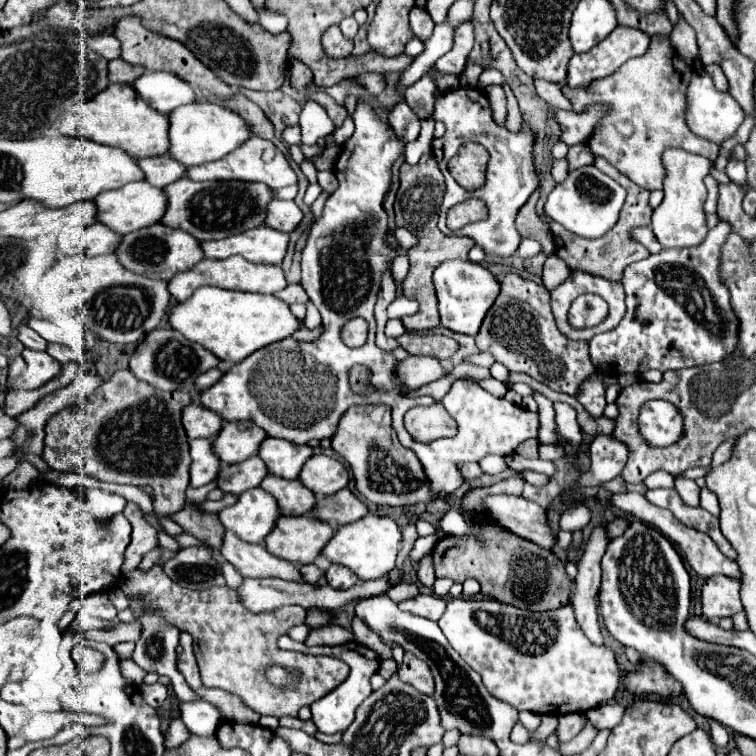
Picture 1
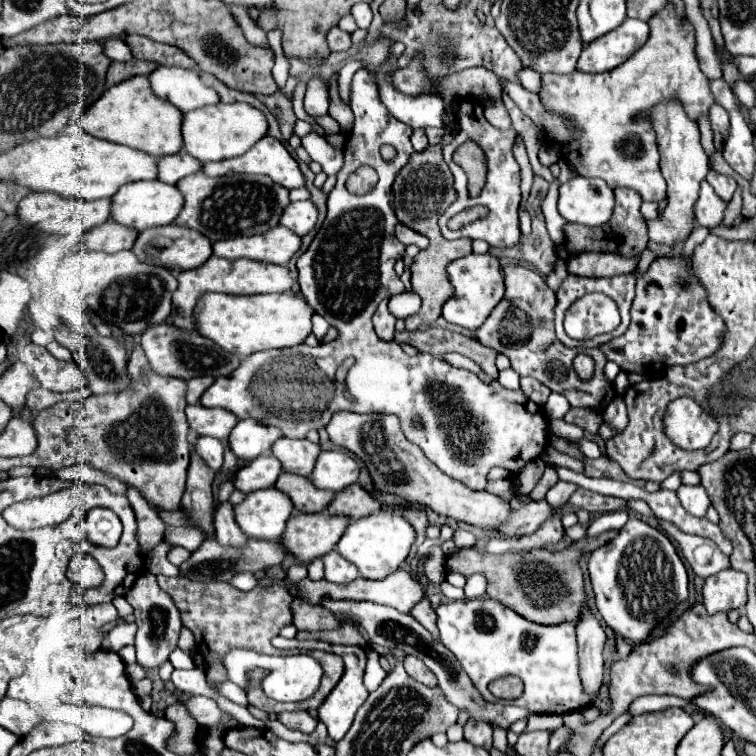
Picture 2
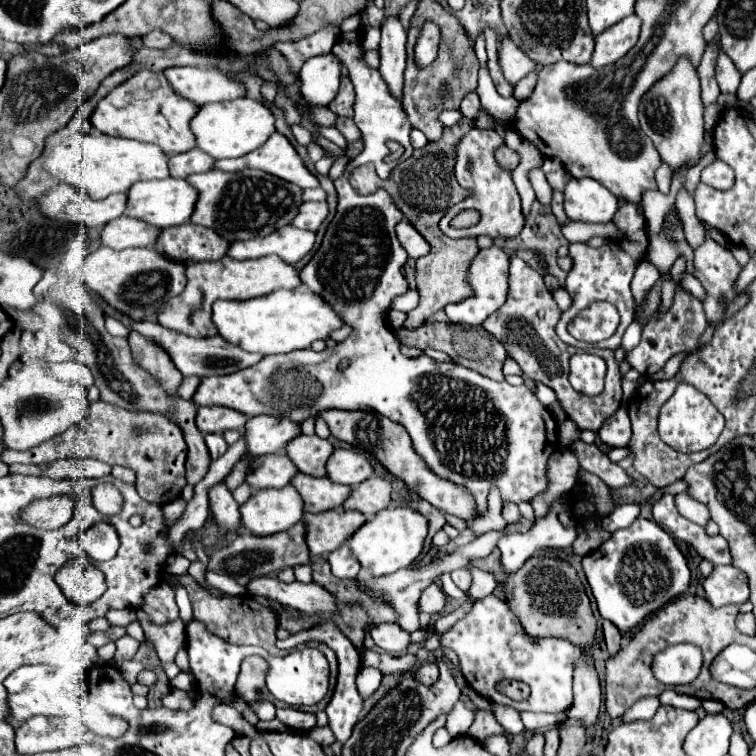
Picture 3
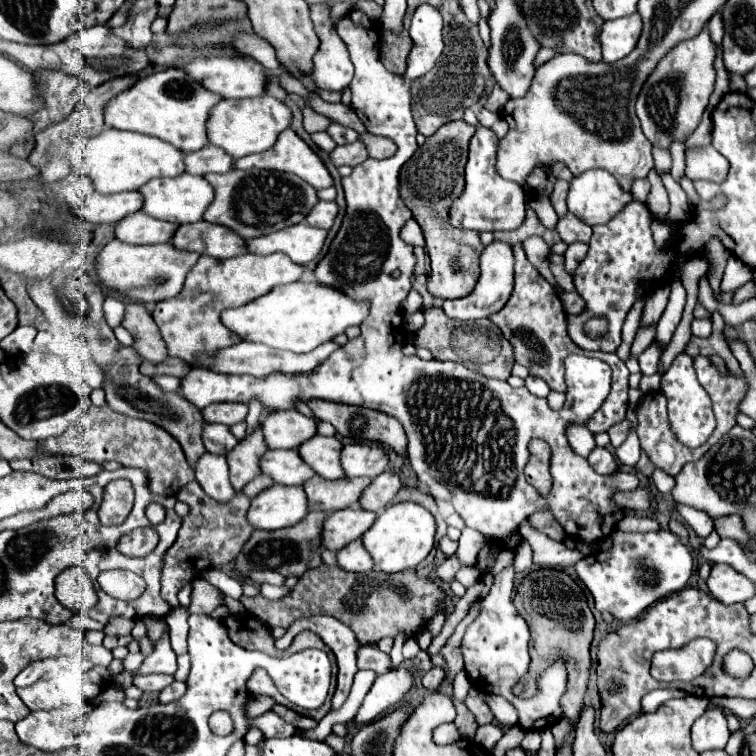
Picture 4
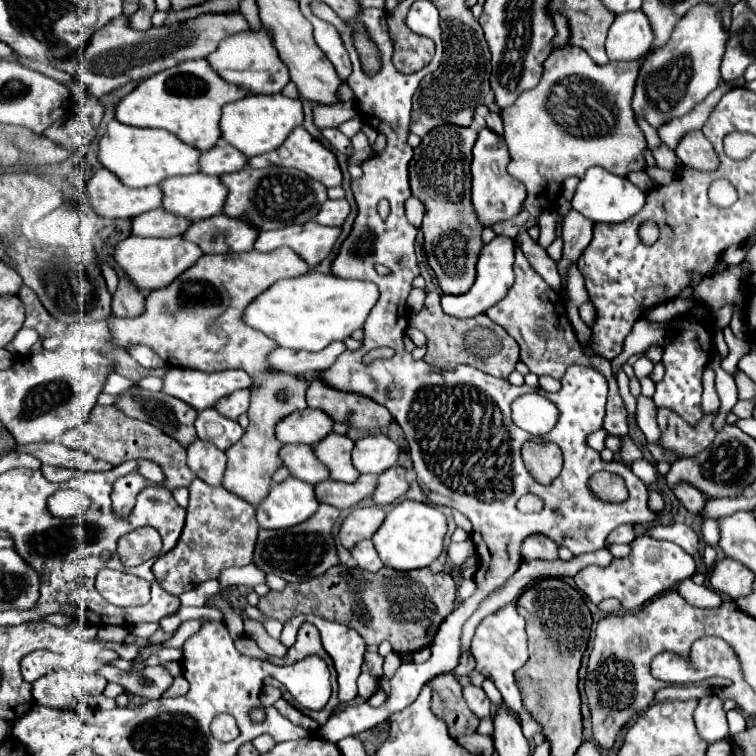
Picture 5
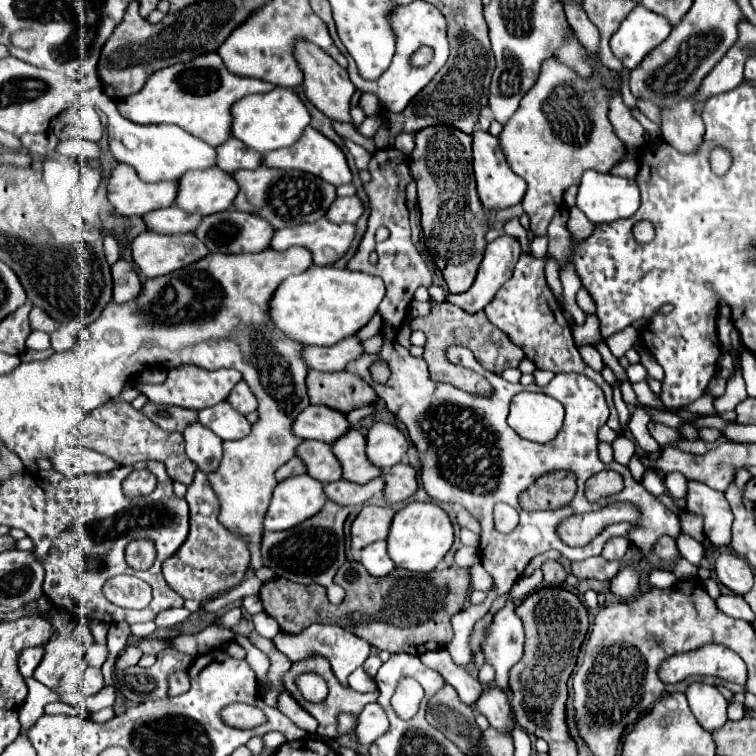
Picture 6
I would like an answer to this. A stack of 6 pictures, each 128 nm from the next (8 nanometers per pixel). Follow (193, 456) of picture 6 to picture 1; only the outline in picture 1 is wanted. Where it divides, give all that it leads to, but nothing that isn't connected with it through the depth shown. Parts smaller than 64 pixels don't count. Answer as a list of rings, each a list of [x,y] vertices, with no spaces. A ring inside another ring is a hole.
[[[224,532],[224,542],[220,548],[222,556],[246,578],[282,578],[302,582],[296,564],[272,556],[264,546],[240,540],[234,532]]]

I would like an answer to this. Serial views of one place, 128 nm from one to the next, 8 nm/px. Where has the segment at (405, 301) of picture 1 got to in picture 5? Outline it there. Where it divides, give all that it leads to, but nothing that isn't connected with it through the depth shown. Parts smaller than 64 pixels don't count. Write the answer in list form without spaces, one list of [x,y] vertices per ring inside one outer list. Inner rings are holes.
[[[414,288],[414,290],[410,292],[410,296],[408,296],[408,308],[416,314],[416,312],[422,308],[424,298],[426,298],[426,292],[420,290],[420,288]]]

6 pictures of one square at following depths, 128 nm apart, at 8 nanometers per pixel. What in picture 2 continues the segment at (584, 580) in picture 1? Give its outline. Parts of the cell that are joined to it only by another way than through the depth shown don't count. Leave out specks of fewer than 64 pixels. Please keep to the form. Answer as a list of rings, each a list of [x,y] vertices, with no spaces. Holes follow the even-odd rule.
[[[584,612],[580,622],[576,624],[576,636],[578,636],[582,688],[588,696],[598,696],[602,688],[602,678],[604,678],[602,648],[606,642],[606,634],[594,616],[590,612]]]

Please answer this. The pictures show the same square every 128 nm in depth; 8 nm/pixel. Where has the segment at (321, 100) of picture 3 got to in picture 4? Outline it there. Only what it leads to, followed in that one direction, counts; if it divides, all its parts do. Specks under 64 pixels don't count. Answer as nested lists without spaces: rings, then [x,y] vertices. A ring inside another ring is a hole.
[[[312,4],[310,18],[320,41],[312,59],[314,68],[310,77],[320,89],[342,92],[352,80],[352,62],[348,58],[346,44],[340,40],[332,24],[330,6]]]

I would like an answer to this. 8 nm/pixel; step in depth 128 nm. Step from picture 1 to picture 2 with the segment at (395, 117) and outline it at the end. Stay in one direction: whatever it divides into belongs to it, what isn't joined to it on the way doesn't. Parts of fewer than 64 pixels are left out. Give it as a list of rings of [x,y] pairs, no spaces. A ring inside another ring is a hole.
[[[394,42],[390,48],[392,56],[380,64],[376,72],[376,82],[380,88],[380,98],[386,104],[386,108],[396,116],[398,120],[410,124],[412,128],[426,128],[426,126],[444,126],[444,104],[440,96],[428,96],[428,98],[410,98],[394,88],[392,74],[398,70],[398,58],[404,52],[402,42]]]

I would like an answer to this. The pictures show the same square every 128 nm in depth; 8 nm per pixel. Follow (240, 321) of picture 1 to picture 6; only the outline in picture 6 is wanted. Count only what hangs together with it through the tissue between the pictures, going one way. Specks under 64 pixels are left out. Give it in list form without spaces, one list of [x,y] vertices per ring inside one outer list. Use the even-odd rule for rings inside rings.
[[[312,264],[298,276],[288,276],[272,296],[270,316],[276,326],[292,340],[314,346],[334,346],[354,336],[378,312],[384,298],[384,282],[380,276],[354,272],[336,266]]]

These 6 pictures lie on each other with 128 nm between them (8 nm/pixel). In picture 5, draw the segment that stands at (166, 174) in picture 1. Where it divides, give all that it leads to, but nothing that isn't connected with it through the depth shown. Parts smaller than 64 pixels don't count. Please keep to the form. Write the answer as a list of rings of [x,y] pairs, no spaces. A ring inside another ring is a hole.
[[[220,140],[214,148],[202,152],[200,156],[200,170],[204,174],[220,176],[226,172],[238,172],[246,164],[248,164],[248,158],[224,140]]]

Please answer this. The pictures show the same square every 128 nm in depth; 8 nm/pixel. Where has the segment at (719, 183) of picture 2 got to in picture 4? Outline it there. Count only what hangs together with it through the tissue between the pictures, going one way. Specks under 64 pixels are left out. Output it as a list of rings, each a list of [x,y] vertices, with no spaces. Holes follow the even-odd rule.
[[[698,146],[686,150],[686,176],[690,180],[720,182],[728,174],[728,160],[714,146]]]

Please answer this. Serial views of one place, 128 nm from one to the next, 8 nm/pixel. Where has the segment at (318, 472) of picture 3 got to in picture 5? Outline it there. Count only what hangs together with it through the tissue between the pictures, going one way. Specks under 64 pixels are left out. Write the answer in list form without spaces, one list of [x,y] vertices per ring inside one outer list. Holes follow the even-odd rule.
[[[332,432],[322,442],[316,444],[316,456],[320,456],[324,464],[328,464],[330,478],[336,478],[342,482],[358,480],[360,472],[352,466],[352,458],[350,458],[352,448],[354,448],[354,442],[348,436],[342,436],[336,432]]]

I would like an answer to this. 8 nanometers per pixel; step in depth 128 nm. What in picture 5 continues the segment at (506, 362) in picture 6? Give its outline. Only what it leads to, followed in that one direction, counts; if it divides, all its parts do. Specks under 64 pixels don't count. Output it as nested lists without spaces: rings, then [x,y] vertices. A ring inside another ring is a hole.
[[[428,292],[424,308],[410,318],[410,324],[426,334],[428,352],[426,352],[424,360],[430,366],[436,366],[438,370],[456,370],[458,364],[470,364],[470,366],[480,368],[486,374],[492,374],[498,378],[508,378],[508,374],[514,370],[518,356],[520,356],[520,348],[518,348],[516,340],[512,336],[508,336],[508,332],[502,326],[498,326],[496,322],[492,322],[486,314],[478,314],[478,316],[466,318],[466,320],[448,316],[440,306],[438,292]]]

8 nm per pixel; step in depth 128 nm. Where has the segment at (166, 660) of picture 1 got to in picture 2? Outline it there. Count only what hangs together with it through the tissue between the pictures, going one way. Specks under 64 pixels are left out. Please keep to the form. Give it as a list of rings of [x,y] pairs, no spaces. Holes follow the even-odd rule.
[[[150,572],[138,576],[134,586],[126,594],[126,600],[134,608],[136,626],[138,626],[136,644],[134,644],[138,664],[144,666],[144,668],[158,668],[164,660],[168,660],[168,654],[176,648],[178,634],[180,634],[180,628],[182,628],[180,612],[178,612],[176,604],[172,602],[172,598],[164,590],[160,590],[160,586],[156,584],[154,574],[150,574]],[[194,696],[192,700],[184,702],[188,706],[188,710],[192,712],[192,716],[196,718],[196,722],[200,722],[200,726],[214,726],[214,724],[224,724],[226,730],[240,726],[236,718],[232,718],[228,712],[224,712],[212,698],[206,696]]]

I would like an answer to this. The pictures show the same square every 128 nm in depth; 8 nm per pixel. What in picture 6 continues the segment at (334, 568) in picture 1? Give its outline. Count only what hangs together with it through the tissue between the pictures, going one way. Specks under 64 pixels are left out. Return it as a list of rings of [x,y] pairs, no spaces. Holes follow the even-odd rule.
[[[376,542],[364,548],[360,562],[368,572],[372,572],[372,576],[386,576],[396,568],[396,564],[386,552],[386,542]]]

